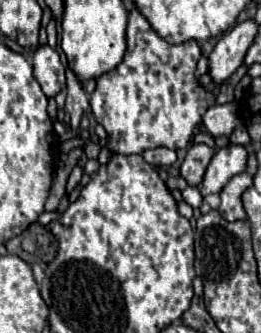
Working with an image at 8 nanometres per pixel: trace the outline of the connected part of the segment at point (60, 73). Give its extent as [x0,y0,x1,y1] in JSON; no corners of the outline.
[33,46,65,96]

